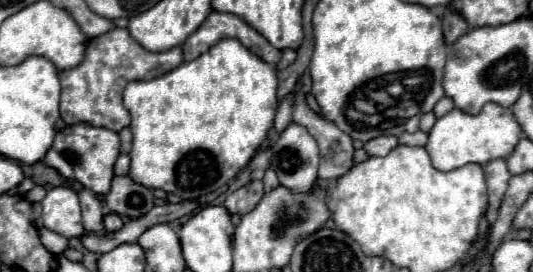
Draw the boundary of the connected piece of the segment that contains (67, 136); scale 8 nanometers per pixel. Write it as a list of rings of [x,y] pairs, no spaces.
[[[89,124],[67,126],[57,132],[43,162],[55,168],[63,178],[75,178],[95,194],[107,194],[113,178],[113,164],[119,156],[119,134],[107,128],[93,128]]]

